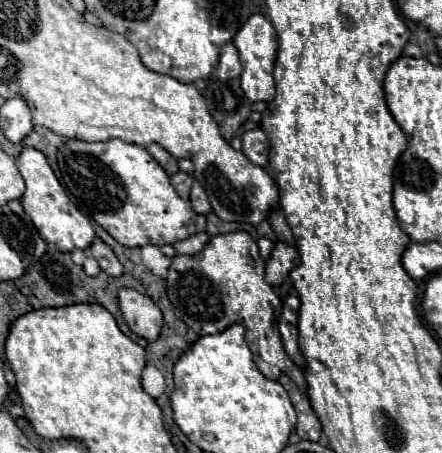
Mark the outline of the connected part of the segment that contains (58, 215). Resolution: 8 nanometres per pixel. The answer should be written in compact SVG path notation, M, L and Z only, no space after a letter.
M25 146L17 158L17 166L19 166L19 172L21 172L25 186L27 186L25 194L21 198L23 210L31 218L33 226L39 230L43 240L49 244L55 244L59 252L71 252L75 248L87 248L95 238L95 230L93 230L91 222L69 200L67 192L63 190L55 172L51 170L45 154L31 148L31 146Z

